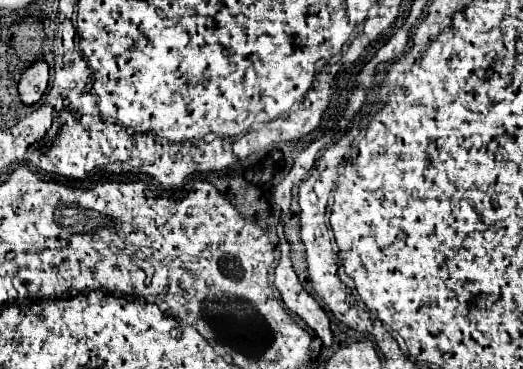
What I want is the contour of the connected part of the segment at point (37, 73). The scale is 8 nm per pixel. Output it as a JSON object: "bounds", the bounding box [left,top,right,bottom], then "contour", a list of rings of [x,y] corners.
{"bounds":[19,60,49,104],"contour":[[[45,60],[33,62],[19,80],[19,96],[23,104],[35,104],[47,90],[47,80],[49,80],[49,68]]]}

